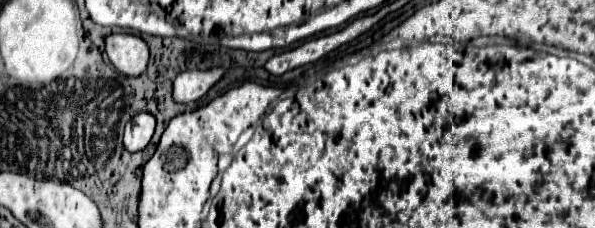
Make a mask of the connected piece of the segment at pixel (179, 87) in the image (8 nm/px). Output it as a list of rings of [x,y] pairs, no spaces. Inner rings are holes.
[[[213,67],[207,71],[185,71],[173,81],[173,99],[177,103],[189,103],[201,99],[221,77],[225,75],[223,67]]]

